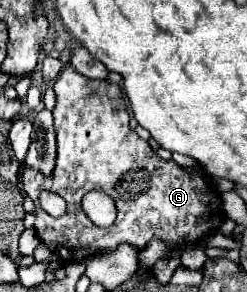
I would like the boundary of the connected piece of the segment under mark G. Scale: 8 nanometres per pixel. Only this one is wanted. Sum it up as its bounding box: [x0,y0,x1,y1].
[23,65,225,263]

